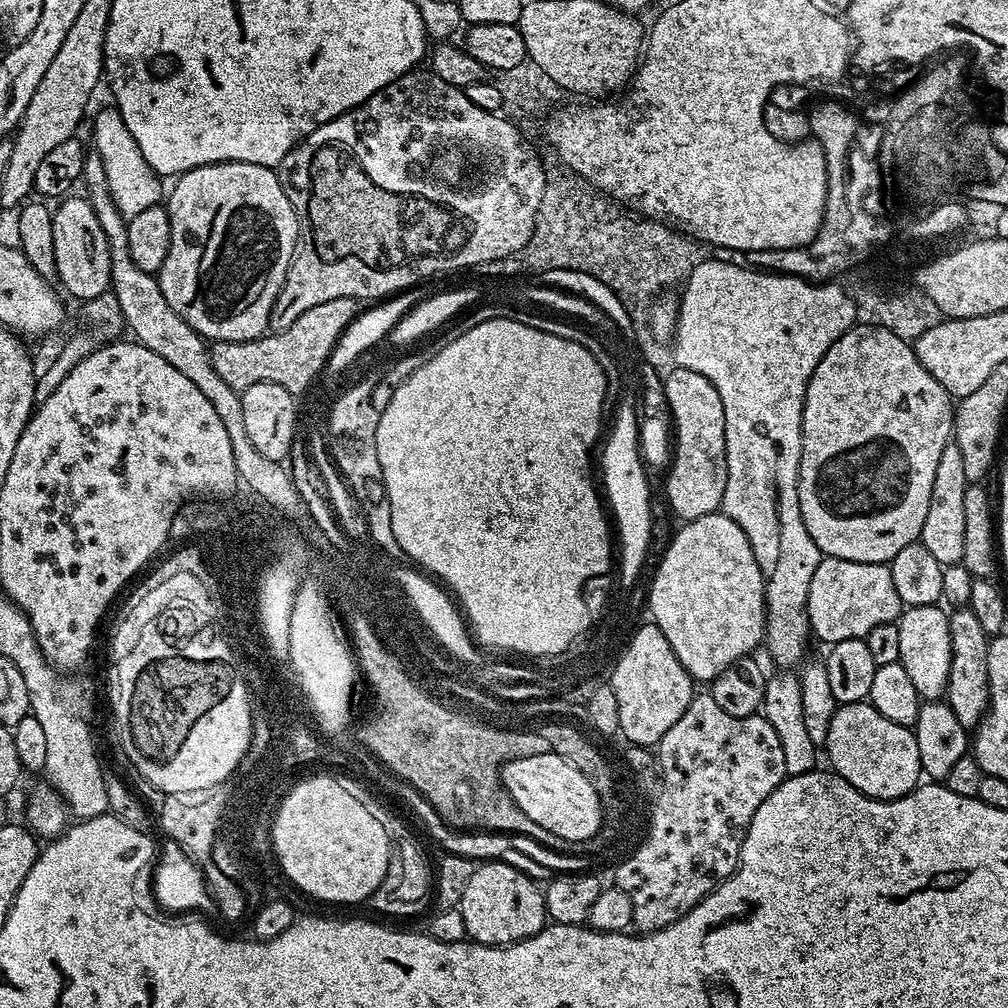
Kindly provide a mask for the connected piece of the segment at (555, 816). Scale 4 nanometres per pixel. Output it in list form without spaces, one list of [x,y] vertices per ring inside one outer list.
[[[535,751],[530,756],[518,756],[500,769],[504,789],[514,798],[518,810],[526,818],[534,818],[538,826],[577,842],[591,841],[604,823],[602,796],[588,776],[554,752]]]

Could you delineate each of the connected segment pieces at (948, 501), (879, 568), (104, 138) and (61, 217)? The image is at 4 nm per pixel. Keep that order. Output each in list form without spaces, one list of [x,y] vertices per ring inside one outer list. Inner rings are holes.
[[[954,442],[938,457],[938,470],[934,474],[934,486],[930,490],[930,510],[926,510],[926,522],[922,522],[919,542],[930,550],[940,564],[947,566],[962,561],[962,550],[966,543],[966,513],[963,508],[969,480],[962,467],[962,454]]]
[[[824,556],[810,578],[808,591],[808,627],[811,635],[831,646],[843,640],[859,640],[874,626],[899,621],[902,603],[894,588],[888,564],[867,564]]]
[[[108,106],[108,108],[102,109],[92,120],[92,130],[96,142],[94,150],[102,158],[102,166],[106,166],[106,182],[110,186],[110,194],[114,198],[114,206],[118,206],[120,213],[126,218],[130,218],[134,214],[142,214],[142,210],[150,210],[150,206],[161,203],[161,177],[157,176],[156,171],[149,166],[146,158],[142,158],[142,150],[138,150],[138,142],[134,140],[134,134],[130,134],[130,130],[126,128],[126,122],[122,122],[120,112],[116,107]]]
[[[69,195],[55,205],[52,221],[54,222],[54,262],[56,263],[56,280],[59,287],[77,296],[80,302],[93,300],[109,291],[110,278],[110,246],[106,242],[106,234],[102,234],[102,226],[98,218],[94,218],[94,210],[87,199]]]

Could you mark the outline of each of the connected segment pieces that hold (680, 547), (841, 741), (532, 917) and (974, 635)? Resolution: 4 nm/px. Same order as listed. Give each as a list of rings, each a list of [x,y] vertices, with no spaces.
[[[723,511],[689,520],[683,527],[675,533],[675,545],[665,549],[659,557],[660,569],[652,580],[652,589],[649,587],[646,592],[646,608],[652,611],[651,623],[666,634],[670,650],[674,650],[678,662],[682,662],[693,681],[711,682],[726,670],[726,666],[755,653],[755,648],[764,644],[764,627],[768,621],[764,609],[764,575],[758,566],[758,558],[754,558],[750,538],[746,538],[742,526]]]
[[[867,702],[842,704],[830,720],[826,743],[831,771],[875,800],[897,800],[914,791],[922,780],[918,742],[912,728],[898,726]]]
[[[484,862],[477,867],[470,882],[466,882],[466,890],[462,890],[459,909],[468,936],[478,944],[517,944],[546,926],[541,885],[505,862]]]
[[[960,606],[948,617],[950,626],[950,674],[946,703],[967,730],[972,730],[988,711],[988,641],[990,639],[978,626],[978,618],[967,606]]]

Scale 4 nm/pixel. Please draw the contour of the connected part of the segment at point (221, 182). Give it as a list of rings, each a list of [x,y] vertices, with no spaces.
[[[207,164],[189,172],[181,172],[175,177],[172,193],[167,193],[166,207],[170,218],[170,250],[166,254],[166,262],[162,262],[158,279],[162,294],[166,294],[166,302],[174,306],[174,310],[195,332],[209,341],[217,340],[256,340],[269,331],[268,319],[272,313],[274,302],[284,285],[288,267],[292,265],[292,257],[296,255],[296,246],[300,238],[300,223],[296,217],[294,206],[286,194],[280,177],[273,169],[261,164]]]

